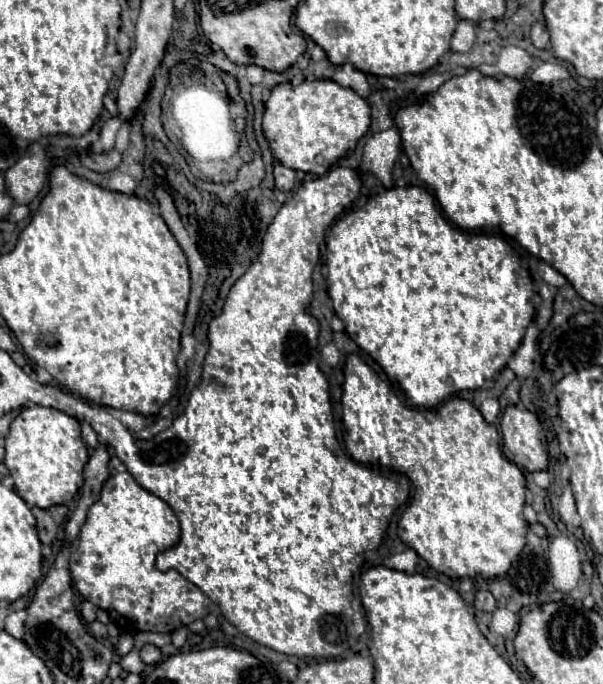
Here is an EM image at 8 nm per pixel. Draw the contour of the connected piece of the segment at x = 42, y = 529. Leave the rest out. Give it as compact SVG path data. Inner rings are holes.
M51 506L51 508L33 508L33 514L37 518L37 530L39 530L39 538L45 546L51 546L57 530L59 530L59 518L67 518L67 506Z

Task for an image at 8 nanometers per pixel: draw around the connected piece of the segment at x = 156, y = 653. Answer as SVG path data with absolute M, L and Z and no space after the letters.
M145 644L139 654L141 654L141 660L145 664L157 664L161 660L161 650L157 646L153 646L153 644Z

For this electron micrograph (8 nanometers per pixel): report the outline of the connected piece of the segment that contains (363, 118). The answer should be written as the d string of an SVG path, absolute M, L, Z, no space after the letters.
M305 80L295 88L285 82L271 90L261 126L273 156L283 166L311 174L325 174L357 146L357 140L367 132L369 122L369 104L351 88L339 86L333 80Z

